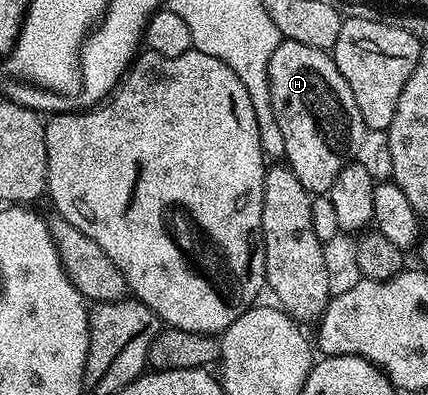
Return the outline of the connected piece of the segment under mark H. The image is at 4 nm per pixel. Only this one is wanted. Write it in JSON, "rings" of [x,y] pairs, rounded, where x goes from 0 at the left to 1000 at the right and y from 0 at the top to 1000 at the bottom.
{"rings":[[[675,99],[640,124],[626,203],[640,296],[650,296],[659,349],[668,354],[668,418],[731,496],[759,491],[799,425],[825,410],[850,372],[855,324],[827,258],[827,235],[818,235],[808,195],[790,185],[790,165],[769,132]]]}

